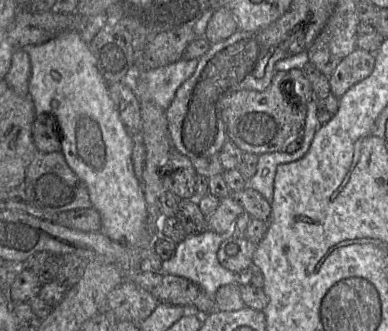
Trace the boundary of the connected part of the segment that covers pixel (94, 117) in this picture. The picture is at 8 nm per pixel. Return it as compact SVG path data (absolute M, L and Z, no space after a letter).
M64 31L48 40L47 42L40 45L25 46L23 48L27 52L30 58L31 73L28 84L28 96L32 99L35 106L36 115L42 115L45 112L46 116L51 118L54 126L58 132L61 140L61 152L63 153L68 166L72 171L84 182L88 189L92 207L98 211L101 217L101 231L109 237L111 240L117 243L123 243L125 245L134 247L143 252L143 266L150 269L151 271L159 272L162 264L162 259L153 249L154 237L149 236L146 221L147 221L147 209L144 198L143 188L135 176L133 162L132 162L132 151L135 143L135 138L131 135L123 124L118 110L115 107L114 101L109 95L109 84L105 81L103 76L100 74L94 55L91 52L90 45L87 44L80 36L78 31Z

